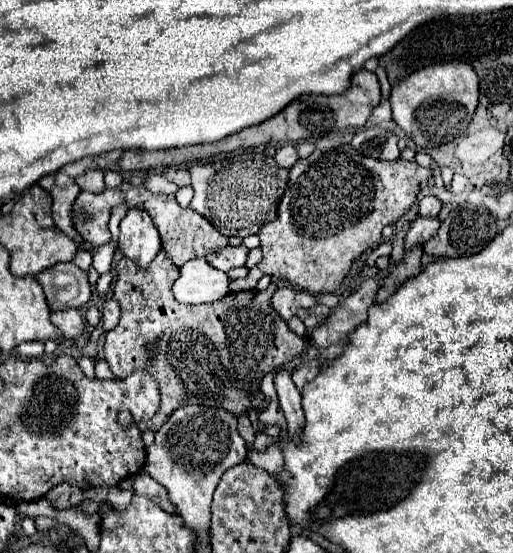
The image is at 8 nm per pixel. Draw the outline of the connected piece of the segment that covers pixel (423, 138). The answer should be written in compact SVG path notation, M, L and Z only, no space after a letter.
M437 63L427 65L393 85L389 103L393 121L417 143L421 149L443 145L467 129L479 99L479 79L467 63Z

